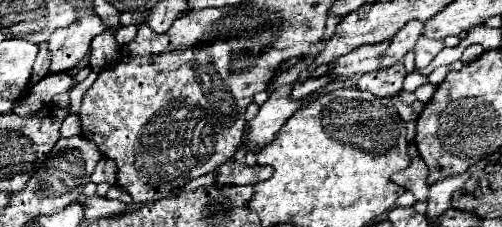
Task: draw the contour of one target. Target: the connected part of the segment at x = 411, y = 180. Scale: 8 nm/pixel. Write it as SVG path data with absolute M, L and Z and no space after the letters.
M420 156L412 158L410 166L400 170L400 172L394 172L390 176L390 180L398 186L402 186L404 190L410 190L418 200L426 200L426 194L428 194L428 168L424 164L424 160Z

